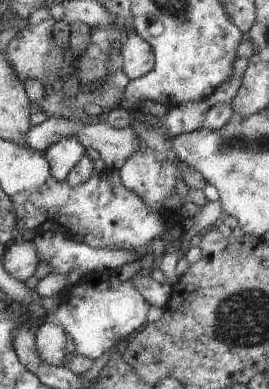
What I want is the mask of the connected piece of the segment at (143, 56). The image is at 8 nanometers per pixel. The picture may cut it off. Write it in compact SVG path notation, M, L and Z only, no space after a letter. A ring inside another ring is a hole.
M131 34L122 43L121 59L123 73L130 80L147 75L154 66L152 47L139 34Z

